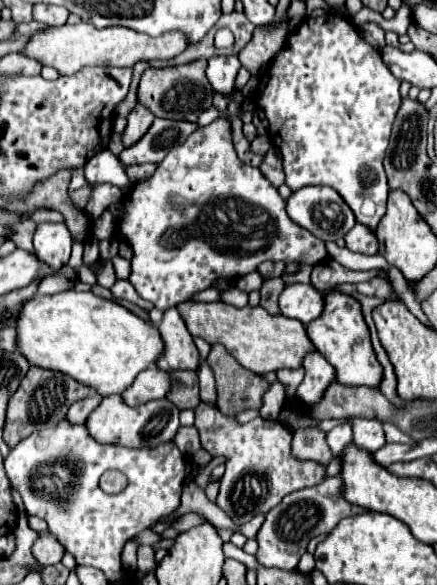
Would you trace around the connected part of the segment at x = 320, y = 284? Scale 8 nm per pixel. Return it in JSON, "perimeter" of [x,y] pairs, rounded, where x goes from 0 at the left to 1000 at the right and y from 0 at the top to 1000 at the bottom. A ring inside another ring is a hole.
{"perimeter":[[[753,443],[744,450],[735,450],[730,456],[716,460],[712,467],[712,484],[721,494],[730,497],[748,497],[762,494],[776,484],[799,484],[799,480],[844,480],[854,477],[863,467],[886,467],[881,460],[854,460],[854,463],[803,463],[789,460],[785,453],[776,453],[767,443]]]}

